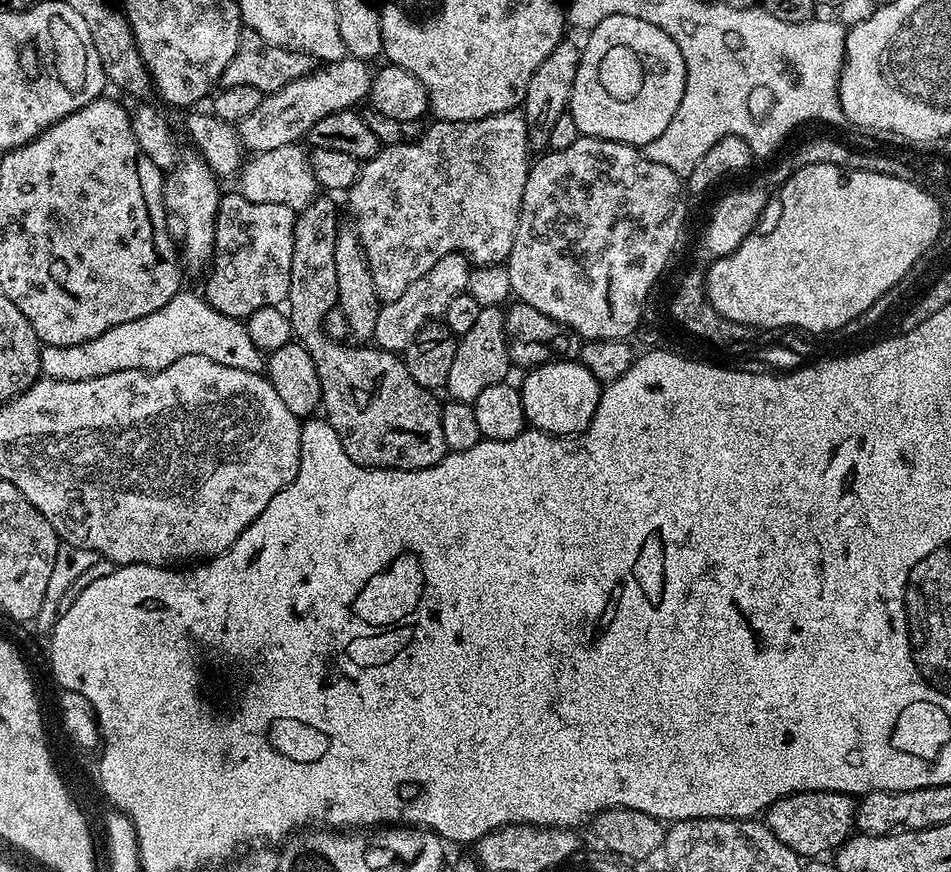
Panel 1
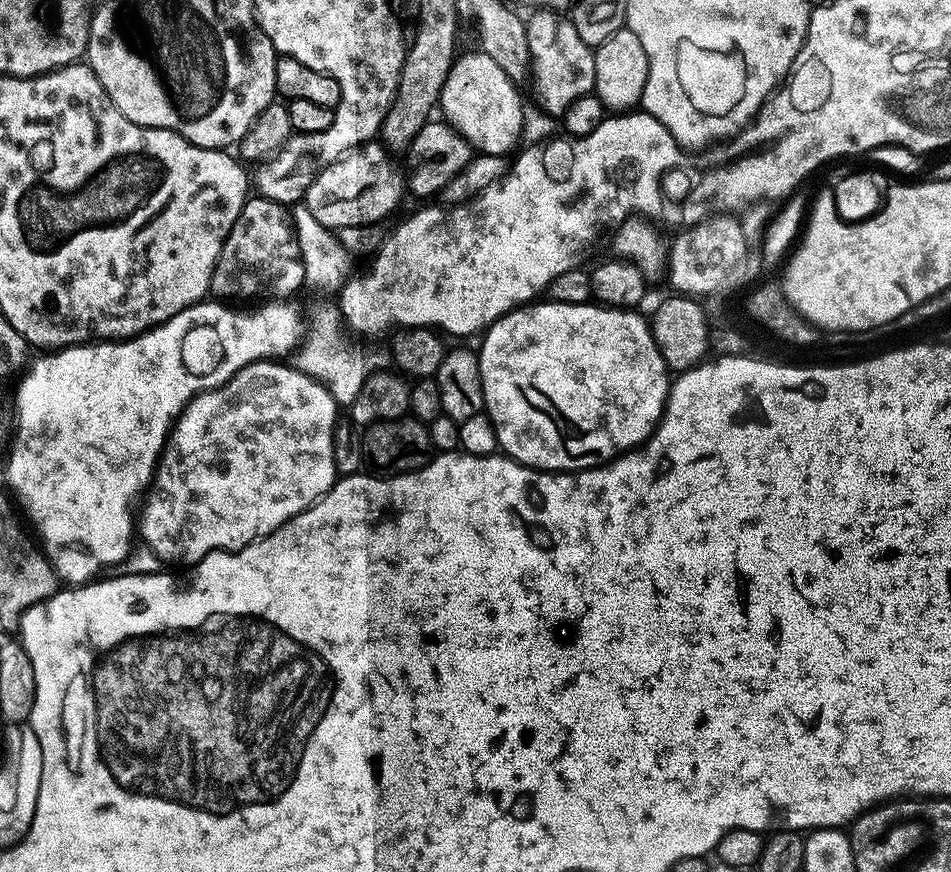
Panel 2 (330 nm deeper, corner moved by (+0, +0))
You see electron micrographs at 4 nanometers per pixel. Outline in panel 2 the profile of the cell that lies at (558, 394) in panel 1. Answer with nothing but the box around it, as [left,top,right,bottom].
[478,302,670,472]

